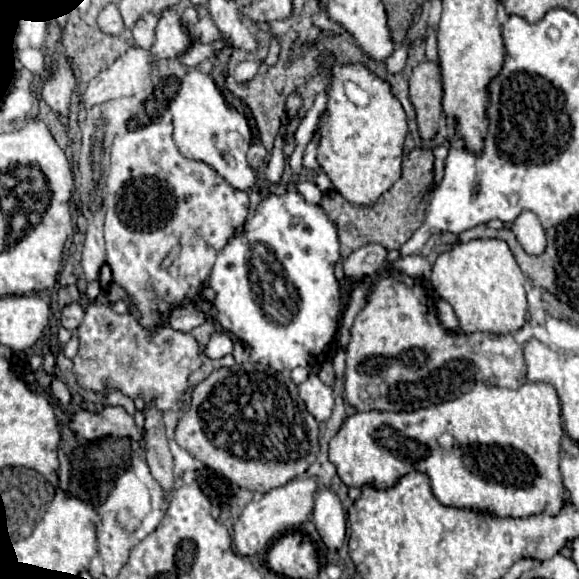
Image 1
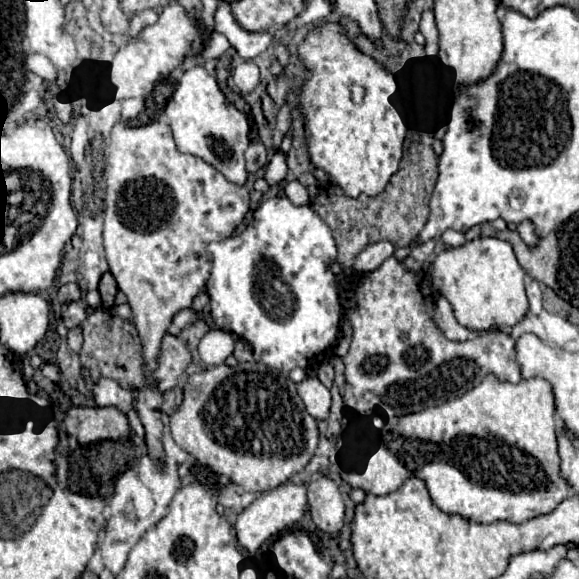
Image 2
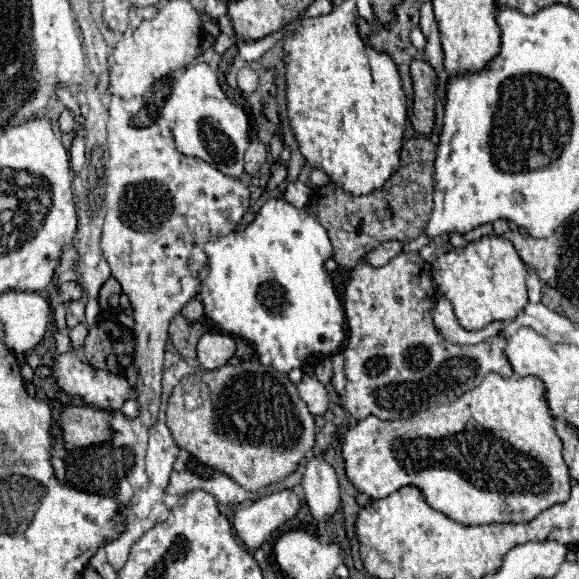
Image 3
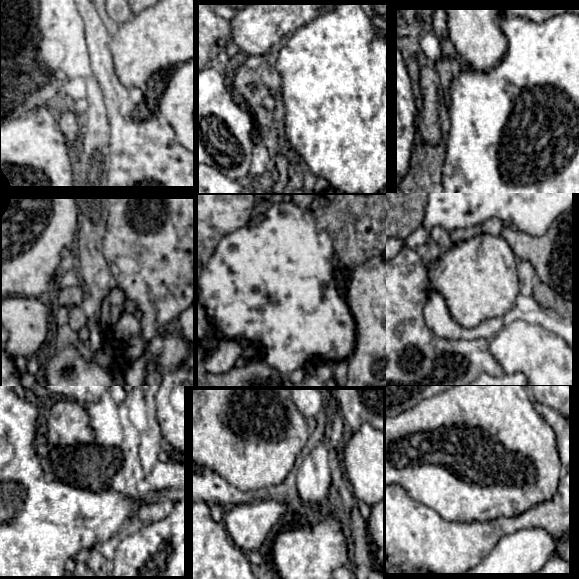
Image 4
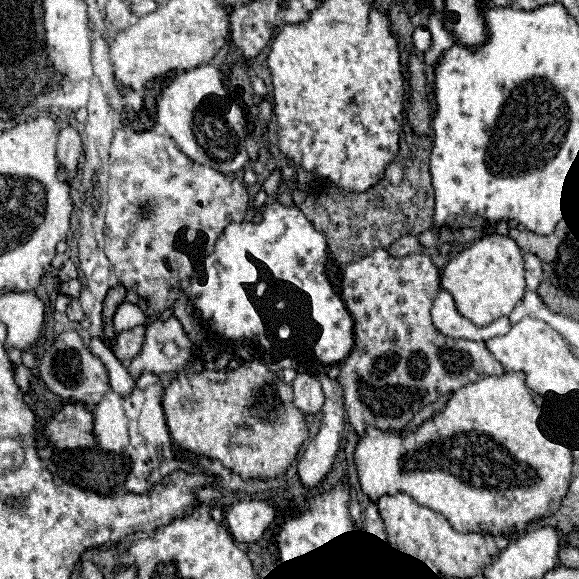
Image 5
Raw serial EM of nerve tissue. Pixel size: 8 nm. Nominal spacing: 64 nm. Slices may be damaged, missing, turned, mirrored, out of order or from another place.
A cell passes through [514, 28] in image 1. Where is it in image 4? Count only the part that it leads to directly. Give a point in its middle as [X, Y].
[532, 146]

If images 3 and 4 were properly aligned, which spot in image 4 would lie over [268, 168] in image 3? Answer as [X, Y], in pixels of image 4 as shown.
[273, 173]

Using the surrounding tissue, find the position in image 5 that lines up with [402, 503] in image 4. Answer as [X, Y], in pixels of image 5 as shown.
[413, 509]

